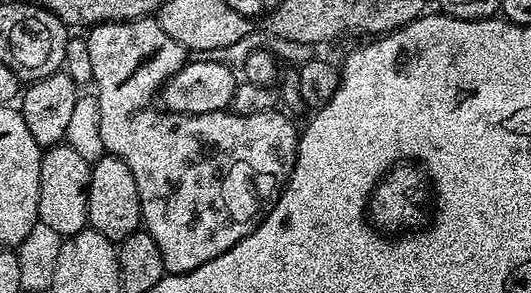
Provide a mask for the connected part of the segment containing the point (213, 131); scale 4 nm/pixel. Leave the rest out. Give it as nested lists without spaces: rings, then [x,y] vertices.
[[[146,16],[144,18],[133,18],[129,22],[100,22],[88,31],[89,39],[85,42],[85,54],[89,57],[89,70],[97,81],[96,96],[99,100],[99,132],[103,135],[103,148],[105,153],[113,154],[121,158],[127,168],[131,168],[131,176],[135,176],[135,188],[139,188],[139,200],[141,201],[141,220],[143,228],[159,244],[159,256],[163,256],[163,264],[170,274],[182,274],[199,268],[199,264],[207,264],[207,260],[215,260],[215,256],[223,256],[227,248],[235,248],[239,240],[243,240],[252,230],[261,223],[262,218],[268,214],[269,209],[276,202],[281,191],[284,190],[286,182],[289,181],[293,165],[297,159],[297,139],[299,137],[298,127],[293,127],[293,122],[288,113],[274,108],[267,112],[255,112],[251,116],[234,114],[229,110],[219,112],[207,112],[206,114],[170,114],[164,109],[149,110],[153,106],[154,99],[158,97],[159,91],[165,85],[165,81],[187,61],[187,51],[180,46],[163,28],[157,23],[156,17]]]

